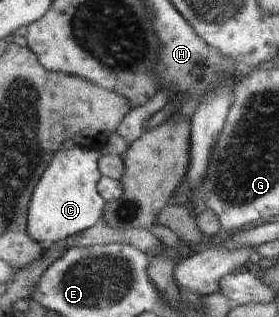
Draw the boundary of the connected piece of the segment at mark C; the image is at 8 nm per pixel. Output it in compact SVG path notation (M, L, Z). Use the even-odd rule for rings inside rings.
M75 146L69 150L59 150L53 154L47 169L34 187L28 204L26 232L40 243L43 251L53 243L69 236L75 236L94 226L102 219L106 201L97 191L97 182L101 177L98 159L101 153L96 150Z

